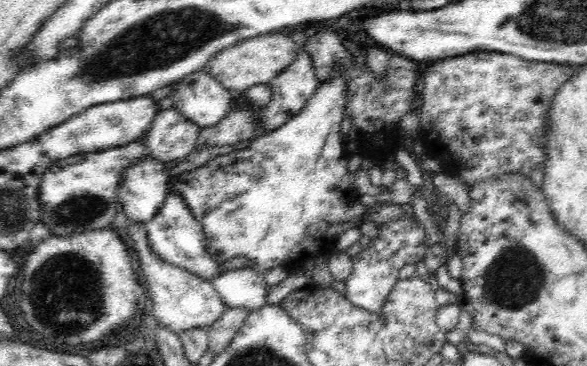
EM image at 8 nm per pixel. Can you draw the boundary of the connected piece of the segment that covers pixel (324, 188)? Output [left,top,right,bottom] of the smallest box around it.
[171,68,408,272]

